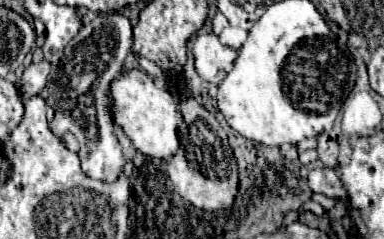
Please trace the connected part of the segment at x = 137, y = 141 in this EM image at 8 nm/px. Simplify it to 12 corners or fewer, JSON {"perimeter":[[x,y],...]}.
{"perimeter":[[131,69],[111,83],[115,125],[141,153],[179,149],[169,91]]}

